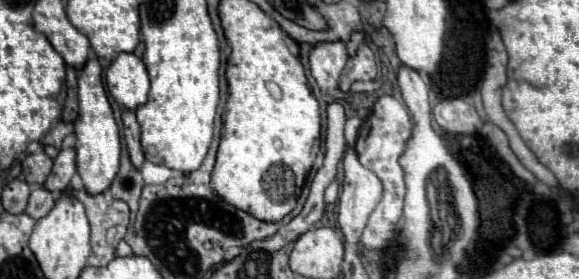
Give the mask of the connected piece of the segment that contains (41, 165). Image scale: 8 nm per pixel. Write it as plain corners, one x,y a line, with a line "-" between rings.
45,152
27,154
23,158
23,180
27,184
43,184
51,174
51,166
53,160

